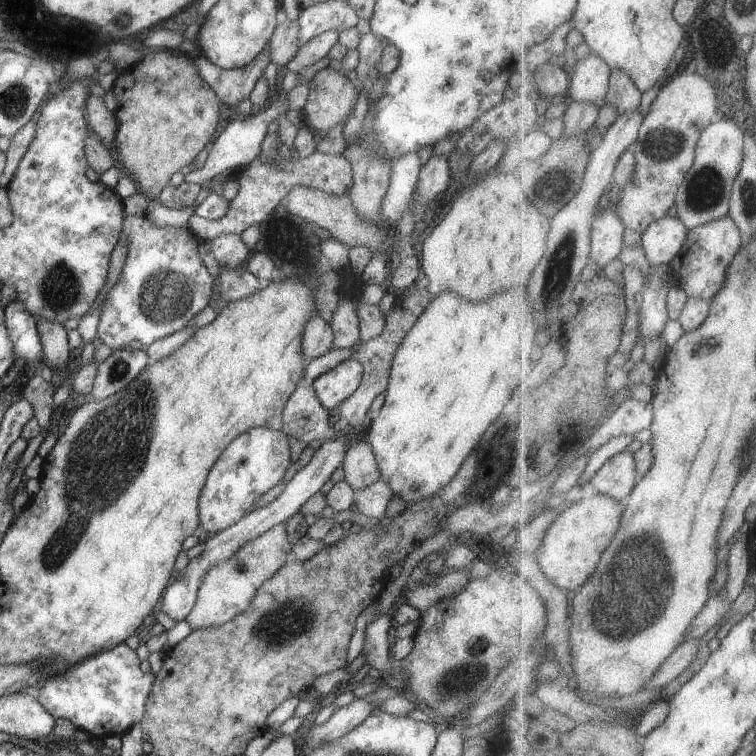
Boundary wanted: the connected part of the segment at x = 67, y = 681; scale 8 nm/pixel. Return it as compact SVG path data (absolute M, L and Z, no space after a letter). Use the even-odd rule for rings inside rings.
M125 642L82 660L74 668L40 678L37 702L56 719L70 720L81 734L98 741L116 740L136 724L142 724L146 702L155 682L155 674L142 672L136 651Z

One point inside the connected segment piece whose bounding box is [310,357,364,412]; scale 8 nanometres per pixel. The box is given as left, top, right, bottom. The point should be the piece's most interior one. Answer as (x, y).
(332, 388)

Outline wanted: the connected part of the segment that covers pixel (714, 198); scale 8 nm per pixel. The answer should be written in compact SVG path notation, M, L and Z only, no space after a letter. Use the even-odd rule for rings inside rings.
M726 117L720 122L714 122L702 136L701 143L697 149L697 160L685 184L682 184L678 194L677 208L678 217L685 221L690 231L697 227L710 224L716 220L722 220L731 215L731 203L734 196L735 186L742 173L746 160L746 140L748 139L747 127L740 126L733 118Z

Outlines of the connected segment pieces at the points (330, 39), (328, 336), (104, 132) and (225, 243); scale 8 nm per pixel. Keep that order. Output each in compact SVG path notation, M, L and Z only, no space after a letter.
M327 31L320 36L310 40L308 44L299 46L298 52L288 64L284 67L286 69L298 73L307 66L312 66L322 58L328 55L331 48L338 43L338 36L340 33L333 31Z
M316 312L302 330L304 364L308 365L313 359L333 349L335 349L335 344L331 325Z
M91 95L86 100L85 116L87 122L100 141L104 144L114 142L116 136L117 123L115 115L106 108L104 96Z
M226 234L210 240L208 251L214 254L215 260L220 268L246 267L248 256L250 256L244 240L238 234Z

